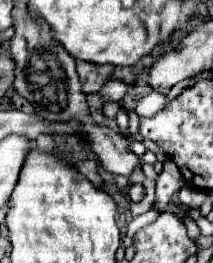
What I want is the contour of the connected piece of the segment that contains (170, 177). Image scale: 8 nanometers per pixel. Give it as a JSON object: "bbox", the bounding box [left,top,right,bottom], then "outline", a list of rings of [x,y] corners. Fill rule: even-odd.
{"bbox":[156,160,184,210],"outline":[[[172,160],[164,162],[164,170],[160,172],[158,180],[156,180],[156,210],[166,210],[168,202],[172,200],[172,196],[184,186],[182,174],[178,172],[178,168],[174,166]]]}

